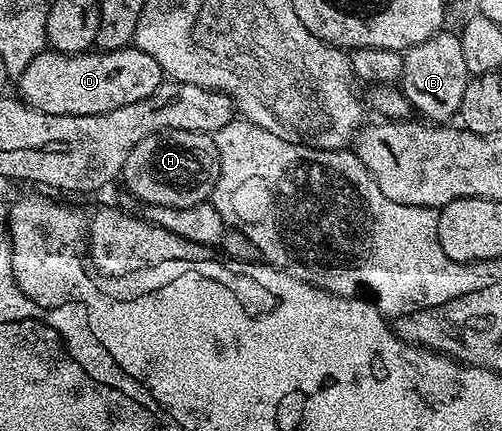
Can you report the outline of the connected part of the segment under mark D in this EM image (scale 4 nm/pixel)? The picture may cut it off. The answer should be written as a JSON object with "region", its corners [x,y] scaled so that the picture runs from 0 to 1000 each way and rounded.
{"region":[[[255,109],[249,114],[207,114],[169,123],[112,123],[88,118],[54,148],[50,165],[34,183],[36,223],[60,253],[90,258],[98,267],[201,267],[209,258],[225,258],[233,248],[249,248],[249,239],[273,239],[273,230],[289,230],[313,211],[329,181],[313,144],[289,128],[289,118]]]}

